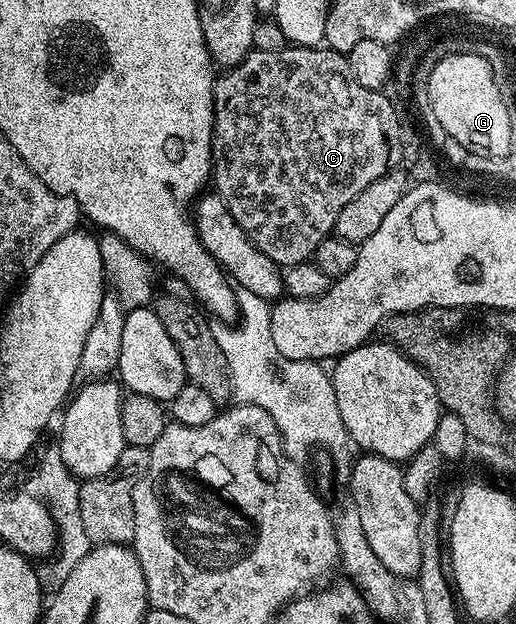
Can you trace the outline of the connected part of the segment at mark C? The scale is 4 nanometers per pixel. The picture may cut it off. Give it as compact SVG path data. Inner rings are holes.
M285 45L278 51L261 51L254 49L244 57L236 66L223 70L214 81L214 135L210 139L210 169L212 172L212 187L224 205L236 219L236 225L244 229L244 233L272 261L276 261L278 266L285 269L297 263L307 262L311 258L312 252L320 241L331 238L336 217L340 217L340 209L352 201L372 181L384 177L388 172L395 170L399 166L397 162L397 124L394 124L394 116L398 114L399 108L390 104L390 99L382 91L364 89L348 73L348 59L341 51L332 51L325 46L317 47L296 47ZM290 107L298 111L302 107L302 115L294 119L294 136L290 139Z

